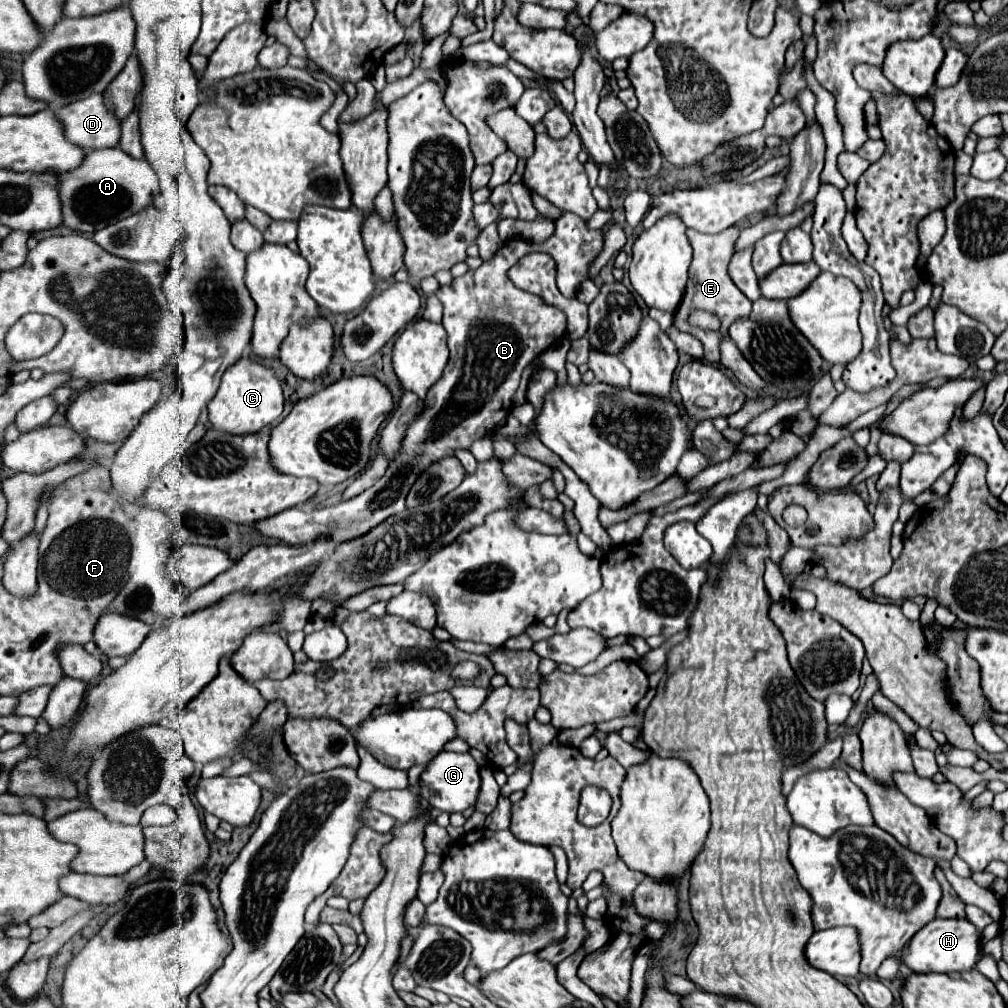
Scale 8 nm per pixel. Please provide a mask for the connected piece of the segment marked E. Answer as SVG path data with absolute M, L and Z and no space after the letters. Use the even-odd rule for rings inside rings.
M733 225L721 233L715 235L707 235L707 233L697 233L695 229L687 231L689 243L693 247L693 261L689 267L689 281L687 281L687 291L685 297L681 301L681 305L675 311L675 327L681 331L687 331L691 335L695 335L697 339L701 339L703 347L705 347L705 361L719 361L719 341L721 341L721 333L727 333L729 325L737 319L737 317L745 317L751 313L751 301L735 287L735 283L731 281L729 273L727 273L727 265L729 259L733 255L733 245L739 237L739 227ZM693 309L707 309L711 311L715 317L719 317L721 321L721 331L707 331L701 329L697 325L685 323L687 317L693 313Z

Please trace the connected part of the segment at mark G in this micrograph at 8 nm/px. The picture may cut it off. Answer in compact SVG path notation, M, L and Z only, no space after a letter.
M441 751L419 775L419 797L427 801L431 807L447 813L463 811L477 801L479 793L479 767L469 753L453 753Z

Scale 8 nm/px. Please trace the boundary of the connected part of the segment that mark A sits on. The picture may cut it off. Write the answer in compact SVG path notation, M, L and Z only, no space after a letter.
M119 147L111 149L89 149L85 151L85 159L79 167L59 175L59 199L61 199L61 213L63 213L63 225L79 231L79 233L95 233L103 229L105 225L111 225L119 219L125 219L143 207L151 205L153 195L159 191L159 181L153 171L153 167L145 159L133 159Z

